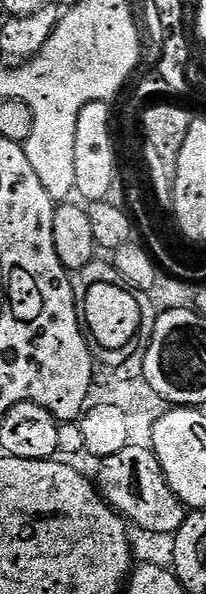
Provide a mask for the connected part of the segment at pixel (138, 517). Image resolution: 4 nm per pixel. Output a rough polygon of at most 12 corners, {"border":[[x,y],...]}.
{"border":[[149,446],[113,455],[120,482],[110,506],[150,535],[177,535],[188,509]]}

